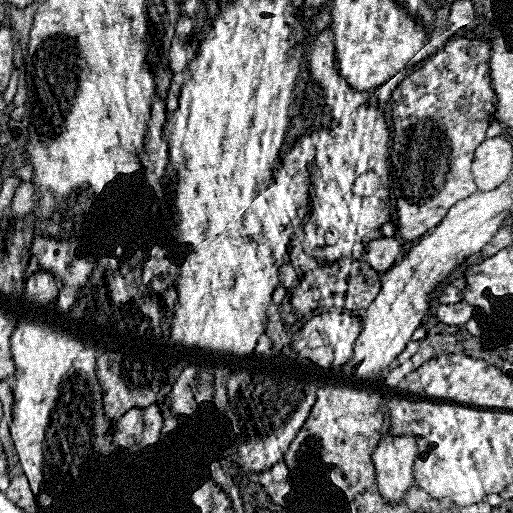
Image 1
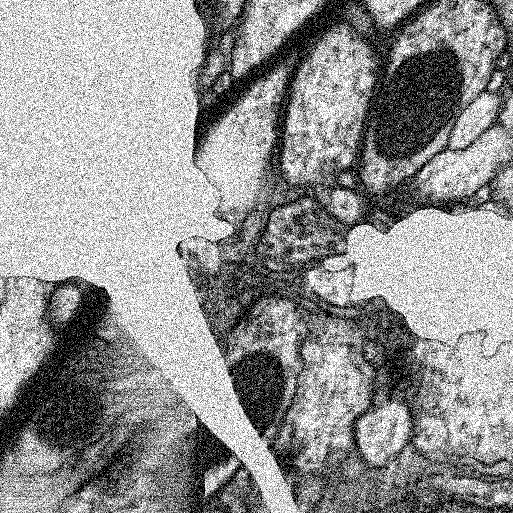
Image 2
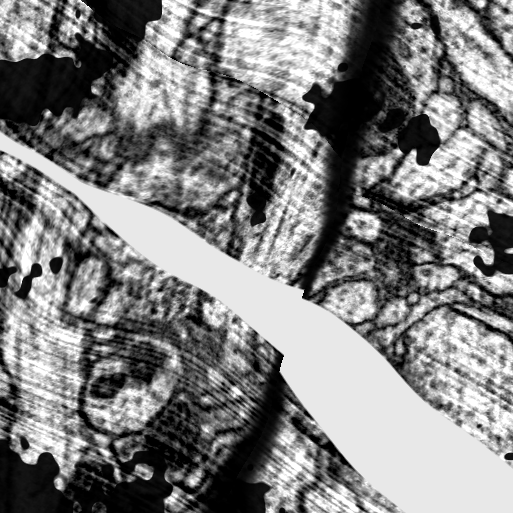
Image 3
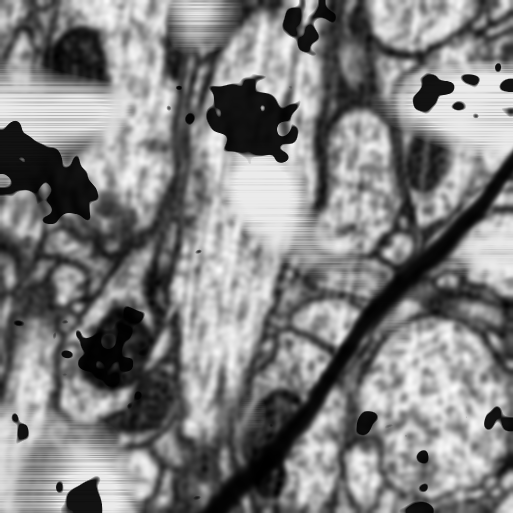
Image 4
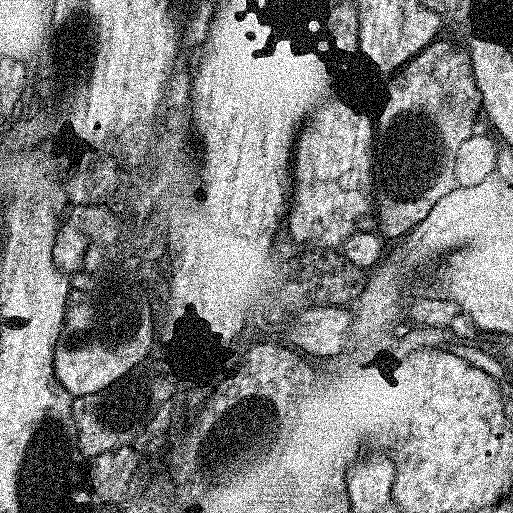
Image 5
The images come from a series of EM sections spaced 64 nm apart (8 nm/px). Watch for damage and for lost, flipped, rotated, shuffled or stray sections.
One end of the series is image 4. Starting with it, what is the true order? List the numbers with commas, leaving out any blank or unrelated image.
4, 1, 5, 3, 2

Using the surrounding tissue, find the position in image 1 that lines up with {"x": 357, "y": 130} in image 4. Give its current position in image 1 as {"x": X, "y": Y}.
{"x": 354, "y": 139}

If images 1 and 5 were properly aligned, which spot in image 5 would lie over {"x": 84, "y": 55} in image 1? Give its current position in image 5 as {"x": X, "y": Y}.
{"x": 107, "y": 28}

